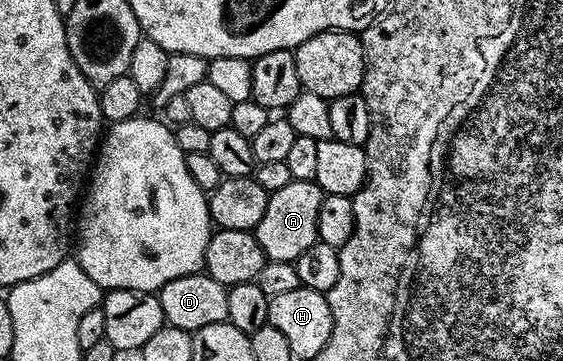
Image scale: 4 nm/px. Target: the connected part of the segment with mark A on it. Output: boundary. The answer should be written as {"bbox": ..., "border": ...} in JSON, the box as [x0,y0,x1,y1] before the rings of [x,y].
{"bbox":[252,180,323,262],"border":[[[292,180],[288,183],[288,187],[280,187],[280,191],[270,194],[268,207],[264,207],[264,219],[260,219],[260,223],[252,230],[254,238],[260,243],[267,259],[295,262],[300,255],[304,255],[304,251],[308,251],[308,247],[314,245],[315,241],[318,240],[318,216],[320,215],[323,196],[322,188],[318,186],[318,182],[315,180]]]}

